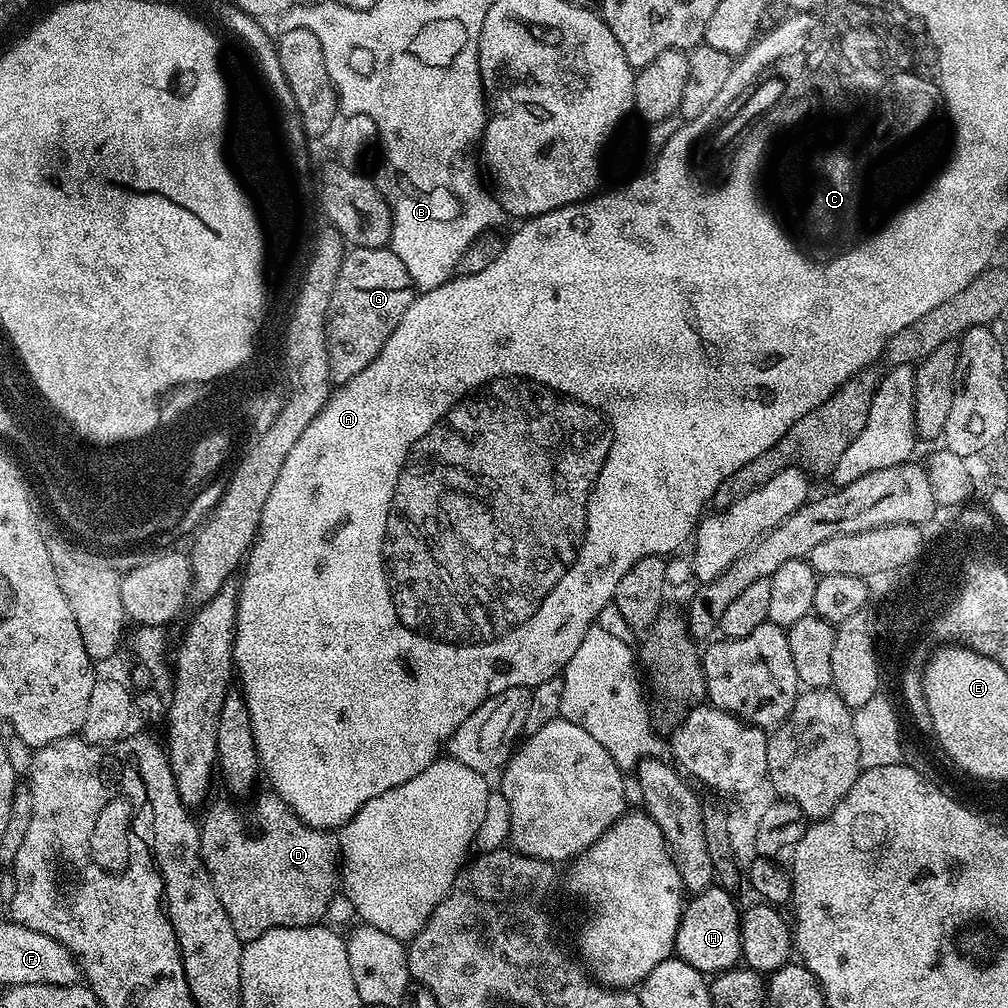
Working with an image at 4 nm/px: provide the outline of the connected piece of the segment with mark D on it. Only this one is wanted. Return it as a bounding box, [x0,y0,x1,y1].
[200,800,341,942]

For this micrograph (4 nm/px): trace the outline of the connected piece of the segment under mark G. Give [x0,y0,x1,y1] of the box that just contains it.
[326,247,414,386]

